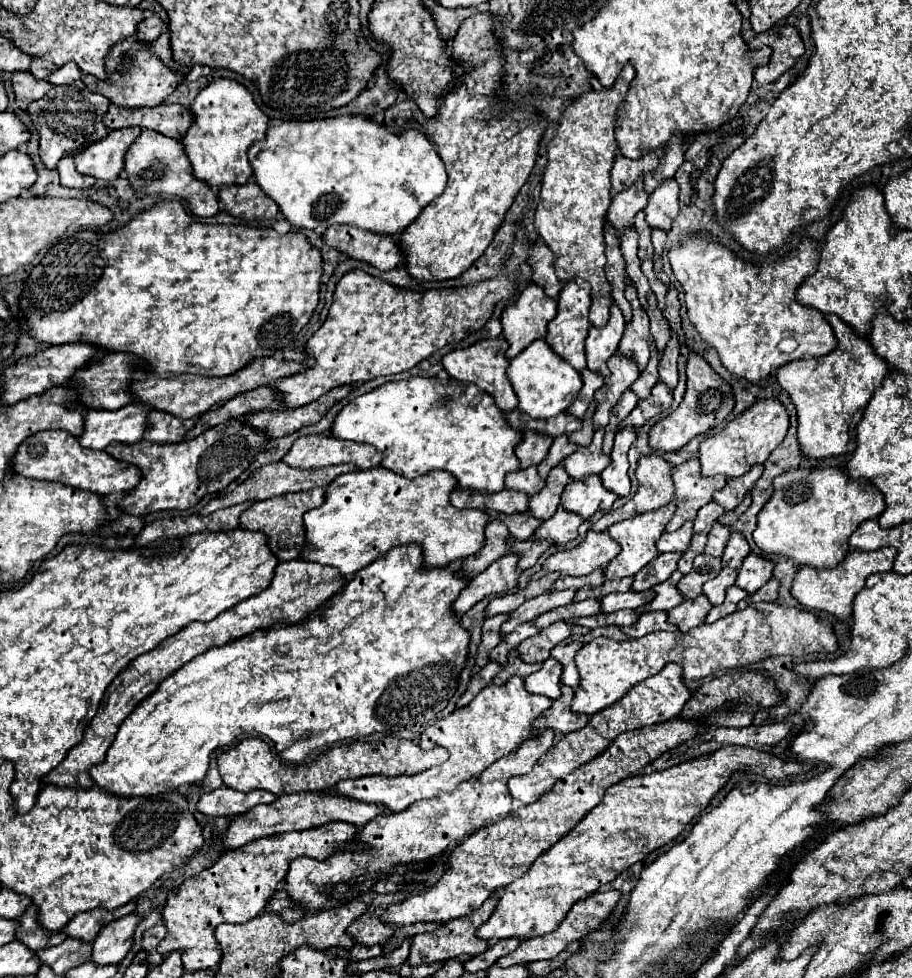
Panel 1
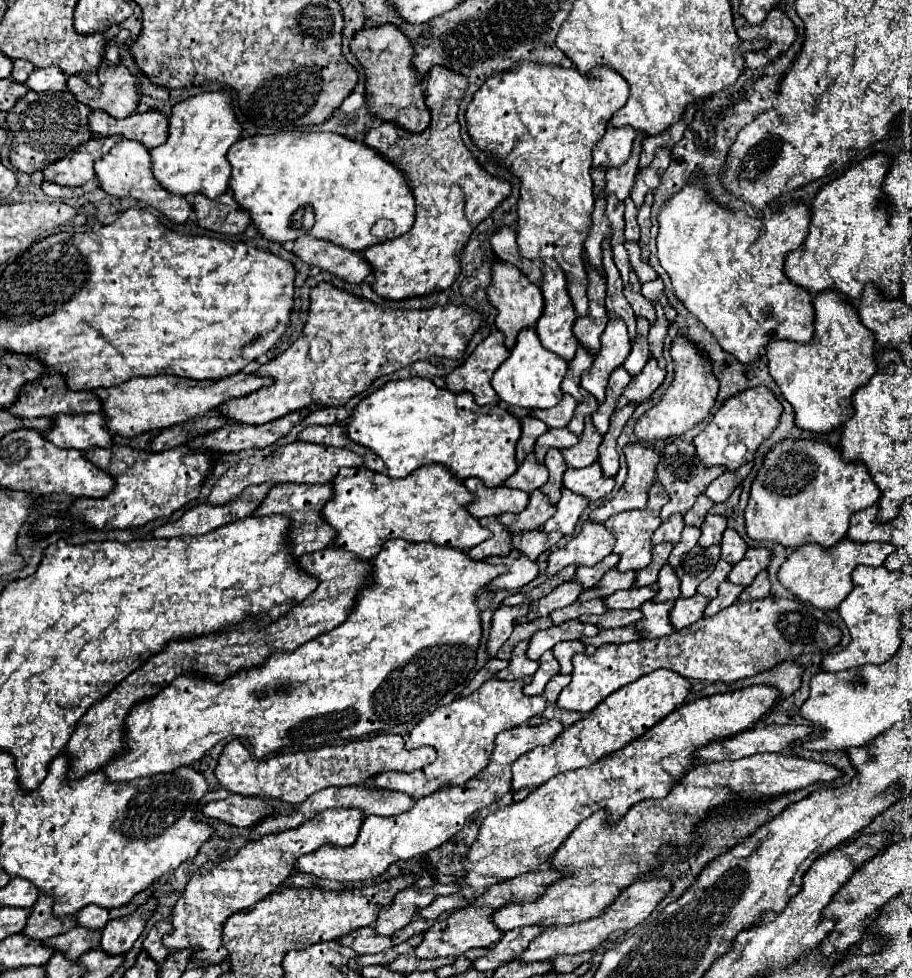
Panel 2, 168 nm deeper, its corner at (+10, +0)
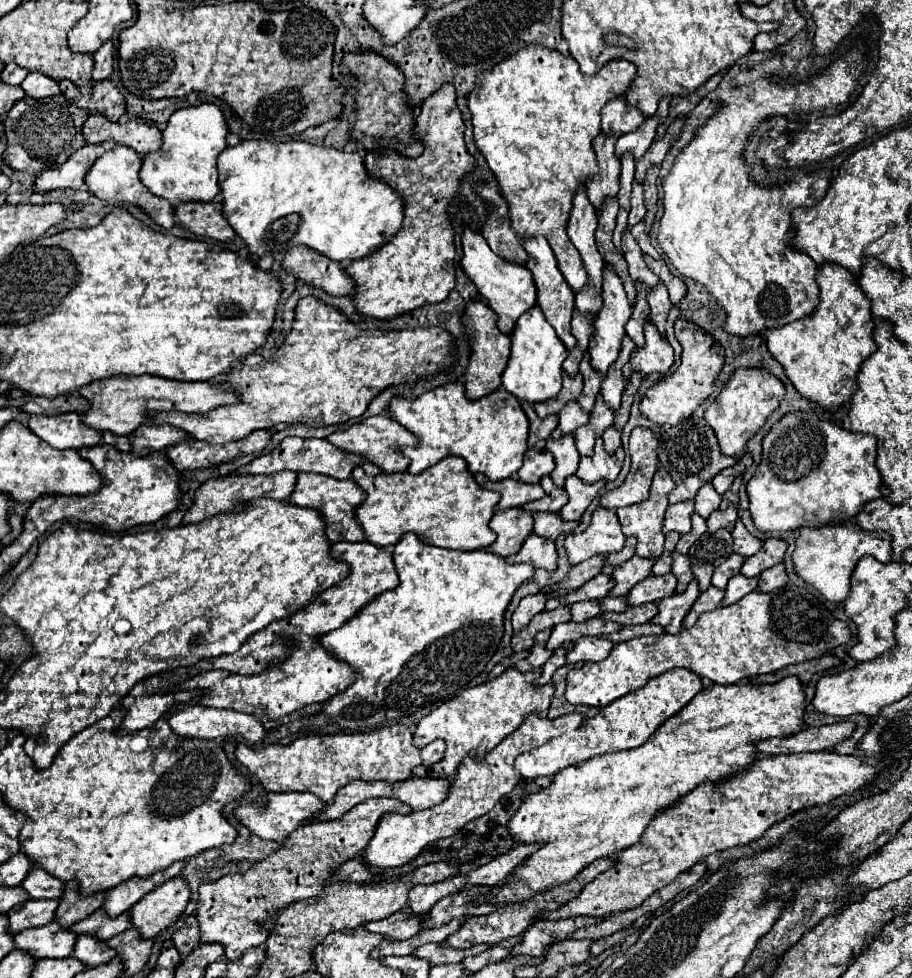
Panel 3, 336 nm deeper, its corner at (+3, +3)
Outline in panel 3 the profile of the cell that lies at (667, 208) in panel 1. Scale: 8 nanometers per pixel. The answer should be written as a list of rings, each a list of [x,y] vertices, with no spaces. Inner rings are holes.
[[[669,132],[665,134],[665,138],[655,140],[655,142],[651,144],[651,148],[645,152],[645,156],[637,162],[635,180],[637,180],[639,184],[643,184],[643,182],[645,182],[645,174],[647,174],[647,170],[649,170],[651,166],[655,166],[655,164],[661,164],[661,162],[663,162],[665,154],[669,152],[669,148],[671,148],[673,144],[675,144],[675,136],[671,138],[671,134],[669,134]]]

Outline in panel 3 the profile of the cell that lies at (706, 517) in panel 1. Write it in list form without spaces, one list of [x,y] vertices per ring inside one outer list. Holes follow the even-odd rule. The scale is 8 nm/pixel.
[[[705,484],[695,496],[695,512],[703,518],[709,518],[709,514],[715,512],[719,504],[721,504],[721,496],[715,492],[711,484]]]

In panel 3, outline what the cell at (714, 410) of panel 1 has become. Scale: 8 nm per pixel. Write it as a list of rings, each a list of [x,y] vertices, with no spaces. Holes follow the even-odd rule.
[[[679,318],[675,322],[675,336],[683,346],[679,368],[663,382],[647,390],[647,394],[641,400],[641,414],[647,416],[657,426],[665,426],[665,424],[675,426],[683,418],[689,418],[715,392],[715,380],[725,364],[723,346],[693,322]]]

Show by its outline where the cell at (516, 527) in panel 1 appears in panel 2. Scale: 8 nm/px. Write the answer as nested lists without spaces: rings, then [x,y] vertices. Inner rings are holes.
[[[534,489],[528,507],[518,515],[512,515],[512,513],[500,515],[500,523],[504,523],[514,533],[520,533],[526,529],[540,529],[554,513],[556,513],[556,507],[548,501],[548,497],[540,489]]]

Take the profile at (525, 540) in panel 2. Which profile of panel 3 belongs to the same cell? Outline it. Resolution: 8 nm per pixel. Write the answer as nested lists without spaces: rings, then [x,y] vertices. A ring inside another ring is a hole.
[[[537,512],[537,514],[533,514],[533,518],[535,518],[535,528],[533,528],[533,532],[535,532],[537,536],[547,538],[547,540],[557,540],[557,536],[559,536],[561,532],[567,532],[567,530],[575,528],[575,524],[565,522],[559,514]]]

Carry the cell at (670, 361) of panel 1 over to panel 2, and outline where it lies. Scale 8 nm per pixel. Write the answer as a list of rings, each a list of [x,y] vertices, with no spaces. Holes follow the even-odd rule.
[[[656,303],[656,321],[650,325],[650,333],[648,333],[648,343],[650,343],[650,353],[652,357],[656,357],[660,361],[660,367],[666,367],[666,361],[662,357],[662,343],[666,337],[666,327],[668,327],[668,319],[664,317],[662,305]]]

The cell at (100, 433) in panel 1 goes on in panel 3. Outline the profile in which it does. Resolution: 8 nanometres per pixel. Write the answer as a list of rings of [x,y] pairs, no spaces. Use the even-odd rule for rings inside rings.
[[[67,412],[55,418],[51,416],[31,416],[27,424],[41,440],[57,450],[65,448],[83,448],[83,446],[97,446],[101,442],[101,432],[85,426],[81,422],[81,414]]]

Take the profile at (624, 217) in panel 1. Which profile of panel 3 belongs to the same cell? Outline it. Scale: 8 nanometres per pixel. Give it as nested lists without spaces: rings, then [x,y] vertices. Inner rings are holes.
[[[653,116],[649,120],[645,120],[635,132],[629,132],[629,134],[623,134],[619,140],[617,140],[617,154],[619,158],[623,154],[633,154],[633,158],[641,158],[645,154],[645,150],[649,150],[651,142],[655,140],[655,130],[659,126],[659,118]]]

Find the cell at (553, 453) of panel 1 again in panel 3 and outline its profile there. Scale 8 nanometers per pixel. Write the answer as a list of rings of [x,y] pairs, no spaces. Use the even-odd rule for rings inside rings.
[[[573,400],[569,402],[561,412],[559,412],[559,434],[573,434],[579,426],[585,426],[589,420],[589,416],[579,408],[579,404]]]

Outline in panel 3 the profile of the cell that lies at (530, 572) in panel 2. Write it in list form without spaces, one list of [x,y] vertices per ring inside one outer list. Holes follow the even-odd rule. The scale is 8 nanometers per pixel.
[[[527,536],[527,540],[523,542],[521,550],[517,554],[513,554],[507,560],[515,560],[515,562],[529,562],[535,568],[543,568],[543,570],[555,570],[557,568],[557,550],[555,544],[547,538],[541,536]]]

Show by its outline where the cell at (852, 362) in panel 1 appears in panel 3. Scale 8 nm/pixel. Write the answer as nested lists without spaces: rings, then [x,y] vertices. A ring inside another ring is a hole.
[[[823,264],[817,272],[819,306],[809,318],[791,322],[783,328],[771,328],[765,342],[773,358],[783,366],[797,392],[825,412],[839,410],[857,390],[857,374],[863,362],[877,350],[873,340],[875,322],[869,300],[859,288],[855,276],[837,264]]]

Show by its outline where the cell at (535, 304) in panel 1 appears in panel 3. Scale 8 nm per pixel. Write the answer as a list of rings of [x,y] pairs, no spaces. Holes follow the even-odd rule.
[[[465,230],[463,232],[463,260],[461,266],[465,270],[465,274],[475,282],[475,286],[479,288],[481,296],[487,300],[487,304],[491,306],[491,310],[499,316],[499,330],[503,334],[511,334],[519,316],[523,316],[527,310],[531,310],[537,304],[537,286],[533,286],[533,276],[525,266],[517,266],[511,264],[503,258],[499,258],[489,246],[487,240],[473,232],[473,230]]]

